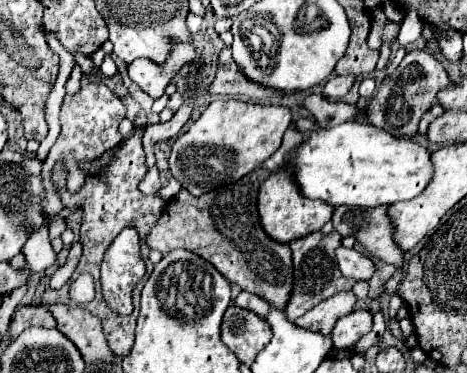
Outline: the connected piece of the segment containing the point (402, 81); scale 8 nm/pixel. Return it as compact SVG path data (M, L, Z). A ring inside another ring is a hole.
M429 40L425 48L421 50L407 52L403 62L399 64L399 70L391 74L391 80L377 88L377 94L367 106L367 116L373 126L383 128L393 136L415 136L417 134L419 120L437 102L437 92L449 86L451 82L449 74L445 72L441 62L435 60L433 52L441 52L437 40Z

